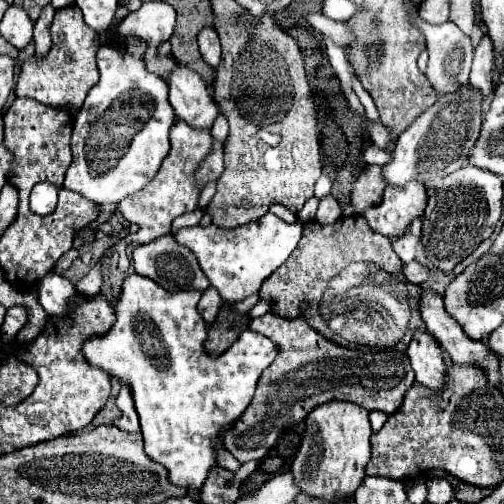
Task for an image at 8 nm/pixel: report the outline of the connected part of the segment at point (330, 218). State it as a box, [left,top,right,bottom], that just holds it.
[315,196,341,224]

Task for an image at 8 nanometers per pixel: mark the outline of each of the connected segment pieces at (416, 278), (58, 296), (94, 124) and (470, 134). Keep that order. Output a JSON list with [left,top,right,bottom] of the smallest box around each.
[[403,262,429,284],[37,272,81,318],[65,38,175,202],[383,84,485,186]]

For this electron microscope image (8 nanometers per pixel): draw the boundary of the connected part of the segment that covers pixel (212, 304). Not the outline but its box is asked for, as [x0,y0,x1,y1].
[199,286,221,324]

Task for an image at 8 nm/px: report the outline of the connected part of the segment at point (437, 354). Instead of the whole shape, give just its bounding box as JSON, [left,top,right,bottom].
[407,332,447,390]

